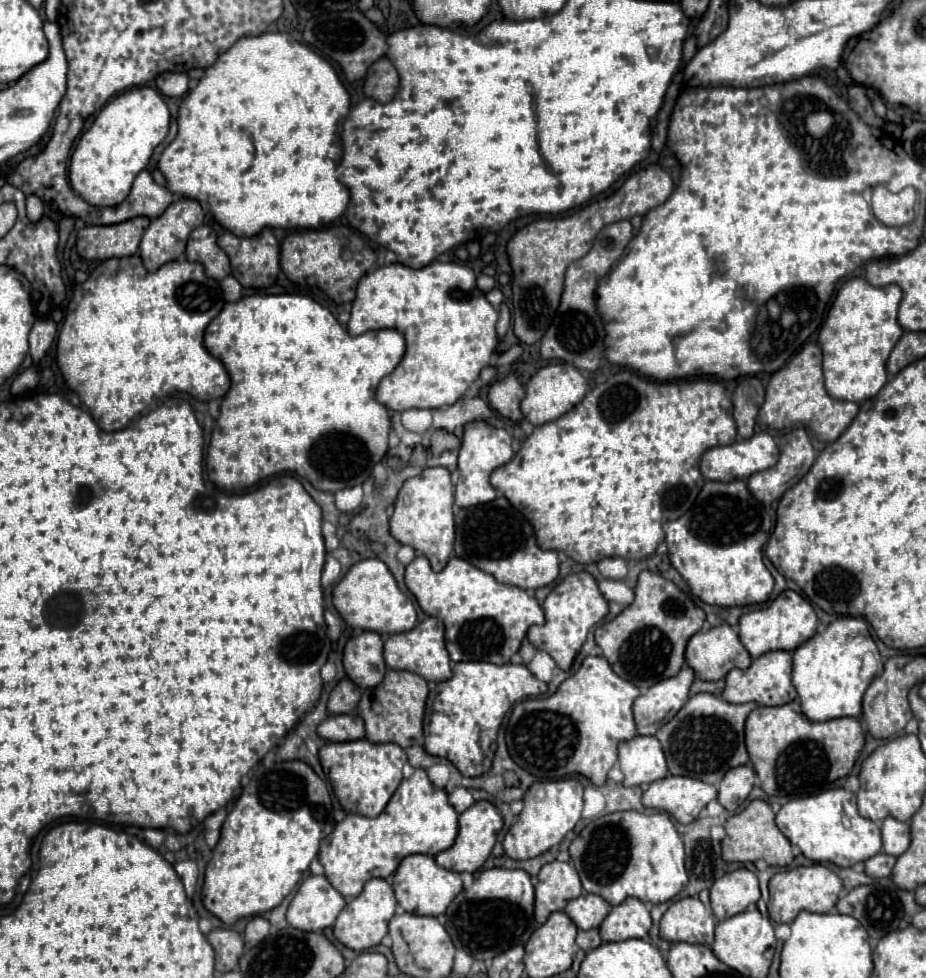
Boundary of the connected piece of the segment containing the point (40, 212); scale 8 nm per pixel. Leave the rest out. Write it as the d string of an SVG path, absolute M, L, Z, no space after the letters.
M28 196L26 198L26 210L28 210L28 218L32 222L38 222L44 216L44 204L38 196Z

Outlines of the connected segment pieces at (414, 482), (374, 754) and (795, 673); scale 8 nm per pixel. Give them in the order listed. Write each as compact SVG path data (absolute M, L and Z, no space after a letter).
M442 466L424 468L420 476L408 478L398 492L394 514L390 518L390 534L400 542L412 546L418 554L428 556L434 572L440 572L452 554L454 546L454 486L450 472Z
M366 738L340 742L320 748L320 764L328 764L328 778L334 790L334 796L346 812L362 814L368 818L378 816L398 784L402 782L402 766L406 764L406 752L398 744L372 744Z
M856 616L836 618L824 632L814 634L792 652L792 684L800 696L802 712L810 720L824 722L842 716L860 716L862 696L870 684L860 680L862 656L866 652L878 654L878 648L868 632L866 620Z

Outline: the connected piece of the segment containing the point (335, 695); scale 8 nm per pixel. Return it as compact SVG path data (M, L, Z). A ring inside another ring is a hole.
M344 678L330 692L328 712L330 714L350 714L358 706L358 702L360 702L360 688L356 688L352 680Z

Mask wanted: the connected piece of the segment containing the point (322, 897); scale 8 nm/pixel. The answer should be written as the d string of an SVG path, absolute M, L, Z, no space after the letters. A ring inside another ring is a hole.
M308 876L292 898L286 920L302 932L318 932L334 924L346 900L332 888L326 876Z

